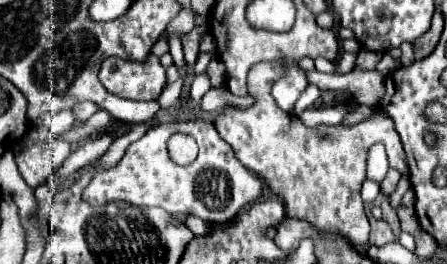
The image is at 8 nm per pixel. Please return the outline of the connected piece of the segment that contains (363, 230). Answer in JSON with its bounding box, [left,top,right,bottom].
[216,61,408,245]

